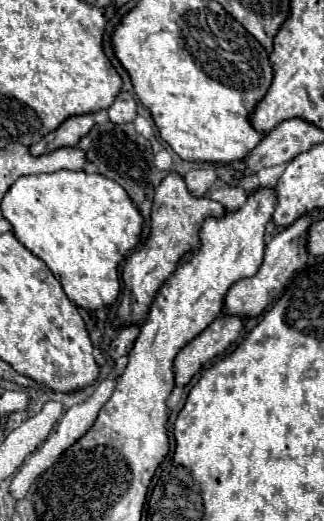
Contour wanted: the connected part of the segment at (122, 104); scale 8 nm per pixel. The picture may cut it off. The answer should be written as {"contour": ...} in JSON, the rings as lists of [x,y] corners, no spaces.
{"contour":[[[120,91],[116,101],[112,103],[112,107],[108,109],[108,115],[110,115],[110,121],[114,121],[114,123],[134,121],[136,119],[136,99],[134,99],[134,95]]]}

